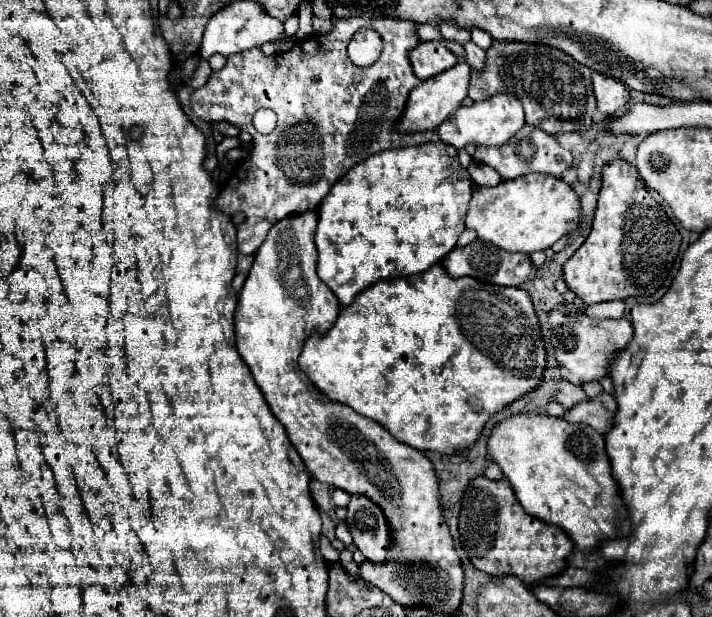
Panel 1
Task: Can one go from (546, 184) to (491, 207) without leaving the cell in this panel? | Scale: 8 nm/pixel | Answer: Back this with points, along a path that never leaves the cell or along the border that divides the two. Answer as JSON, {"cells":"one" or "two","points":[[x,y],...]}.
{"cells":"one","points":[[538,198]]}

